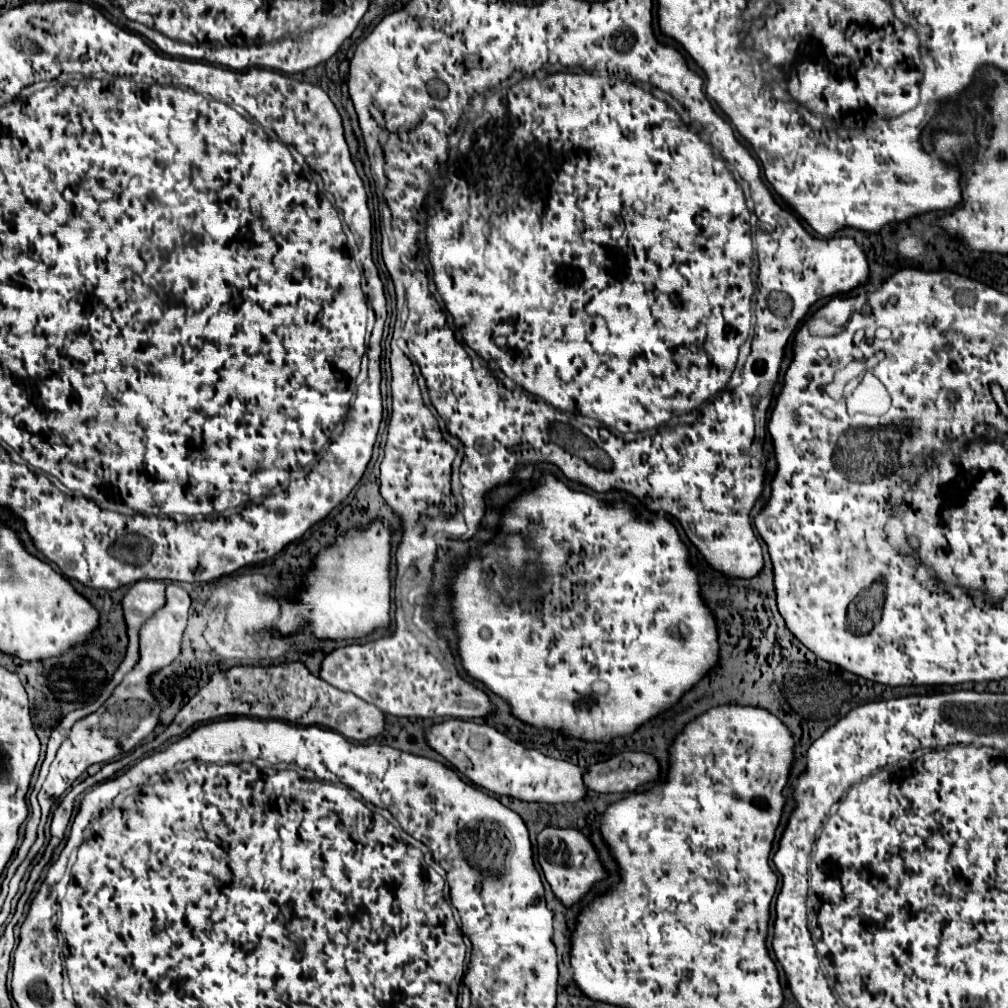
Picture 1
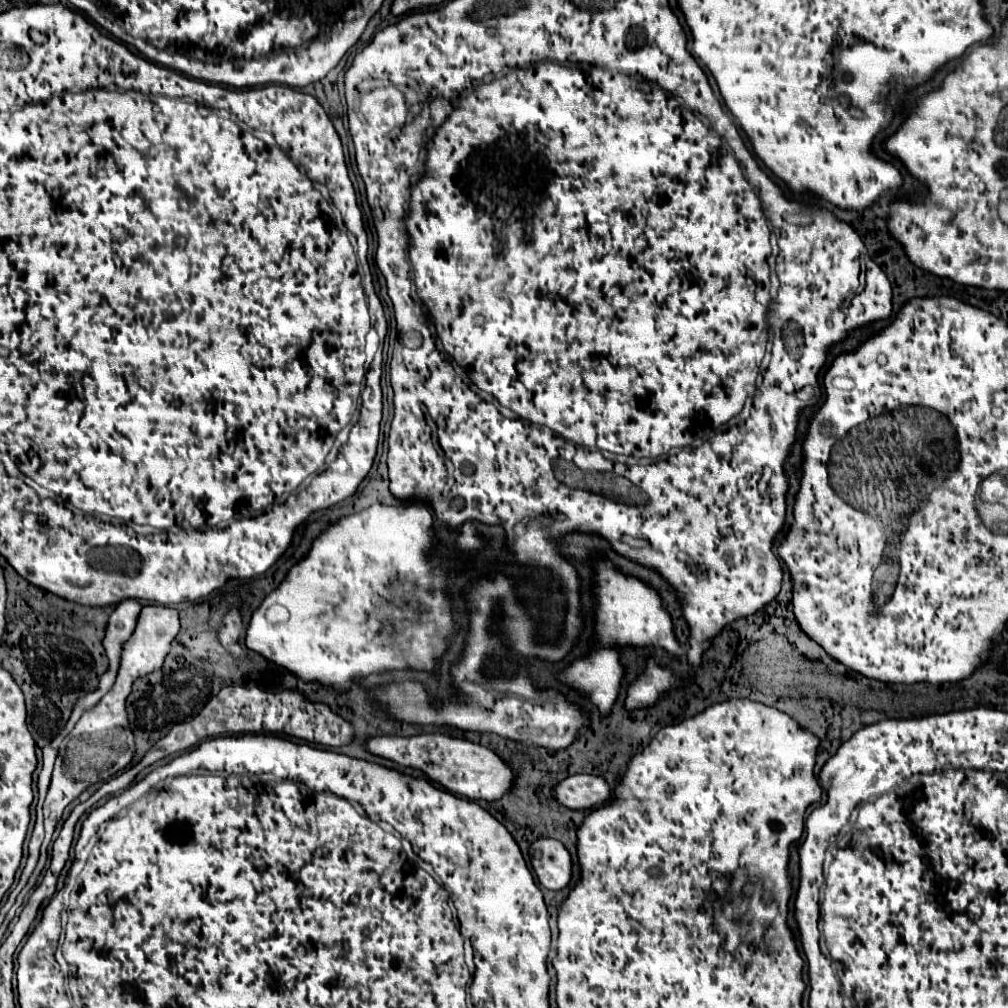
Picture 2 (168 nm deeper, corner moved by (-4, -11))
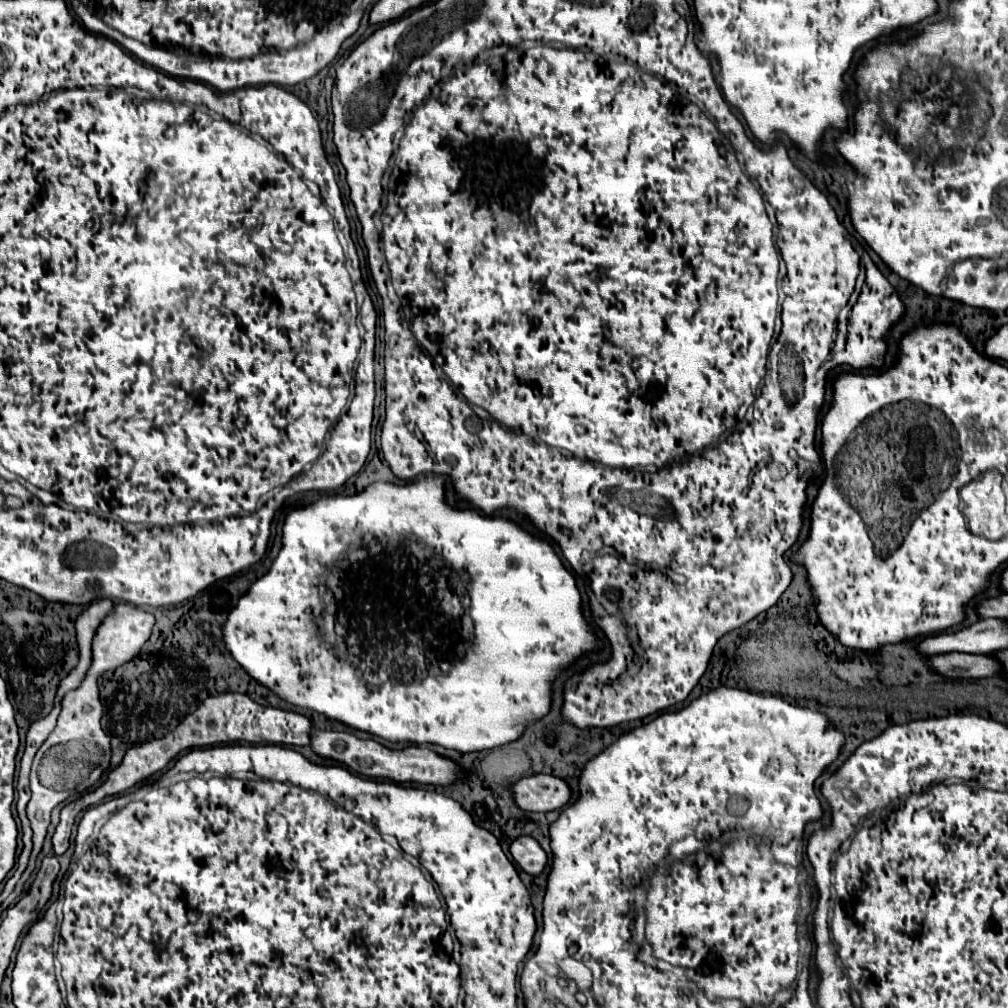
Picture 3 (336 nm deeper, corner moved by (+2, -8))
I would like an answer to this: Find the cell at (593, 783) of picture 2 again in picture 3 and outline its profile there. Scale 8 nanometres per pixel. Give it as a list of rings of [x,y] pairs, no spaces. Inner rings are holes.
[[[550,774],[524,776],[512,784],[512,800],[524,812],[550,812],[570,800],[570,788],[562,778]]]

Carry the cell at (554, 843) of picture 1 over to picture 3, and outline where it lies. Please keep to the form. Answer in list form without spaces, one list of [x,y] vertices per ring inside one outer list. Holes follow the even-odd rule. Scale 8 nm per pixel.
[[[518,836],[510,844],[510,854],[514,862],[528,874],[538,876],[546,866],[546,852],[540,848],[540,844],[530,836]]]

